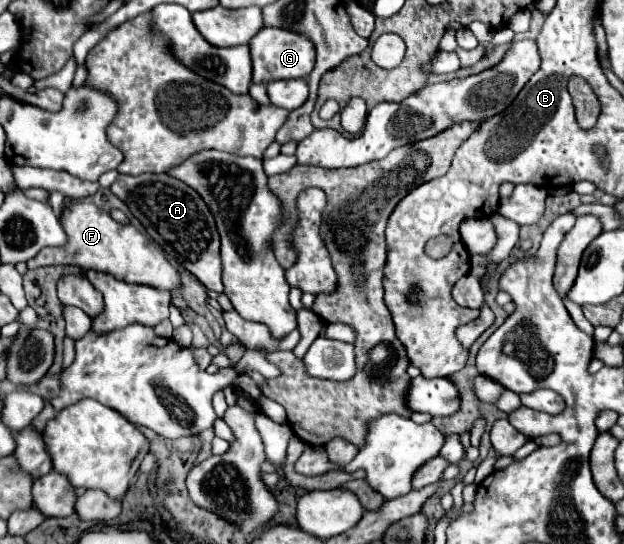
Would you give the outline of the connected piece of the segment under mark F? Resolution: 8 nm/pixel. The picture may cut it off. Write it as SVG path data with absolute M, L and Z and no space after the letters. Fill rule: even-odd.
M70 201L64 205L60 223L66 231L66 247L48 247L42 249L36 257L28 261L28 269L44 265L78 265L80 269L96 269L110 273L120 281L150 285L156 289L176 291L180 287L180 275L174 265L168 261L166 251L147 233L138 231L134 225L118 223L110 217L108 211L96 207L88 201Z

